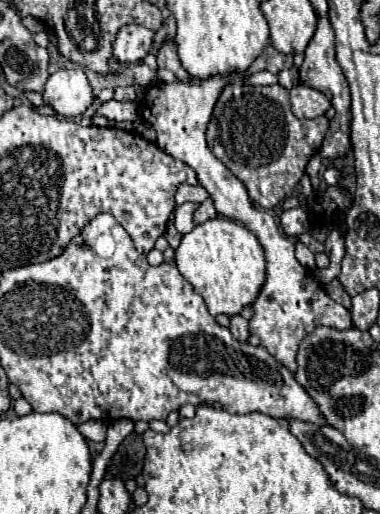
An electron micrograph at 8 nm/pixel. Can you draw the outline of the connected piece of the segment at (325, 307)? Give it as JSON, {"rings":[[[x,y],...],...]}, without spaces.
{"rings":[[[172,37],[162,45],[158,53],[158,67],[168,67],[176,73],[180,83],[162,83],[156,87],[150,87],[146,93],[146,107],[150,107],[150,123],[154,131],[158,133],[158,147],[164,149],[174,159],[186,163],[194,169],[198,183],[208,191],[210,199],[214,201],[214,207],[220,215],[244,223],[260,241],[266,253],[266,283],[254,301],[254,317],[250,319],[250,333],[258,335],[266,351],[282,363],[290,373],[296,371],[296,349],[300,347],[300,341],[312,333],[318,325],[334,327],[334,329],[350,329],[352,319],[350,311],[342,305],[338,305],[334,299],[328,297],[324,287],[312,277],[310,269],[302,267],[298,259],[294,257],[294,243],[282,233],[282,229],[276,225],[274,217],[258,207],[254,207],[244,183],[236,179],[226,165],[214,157],[214,153],[206,145],[206,125],[210,121],[214,103],[218,95],[222,93],[226,81],[224,75],[208,77],[204,81],[192,79],[178,55],[176,45]]]}

